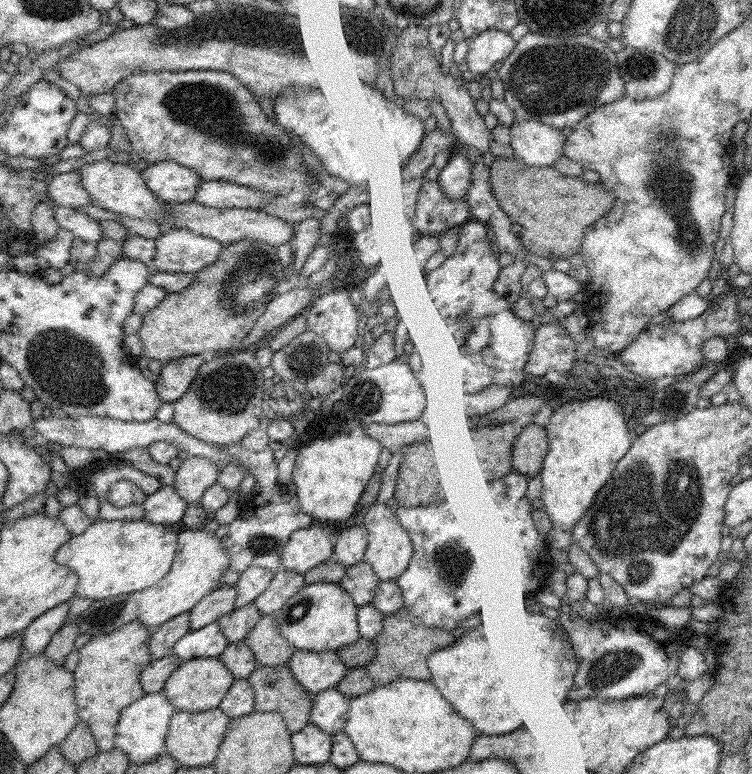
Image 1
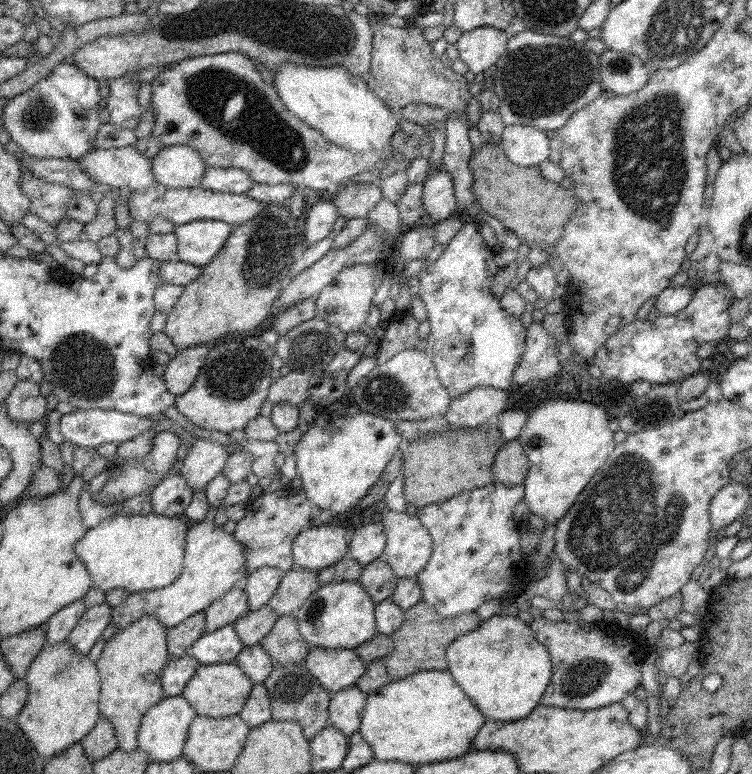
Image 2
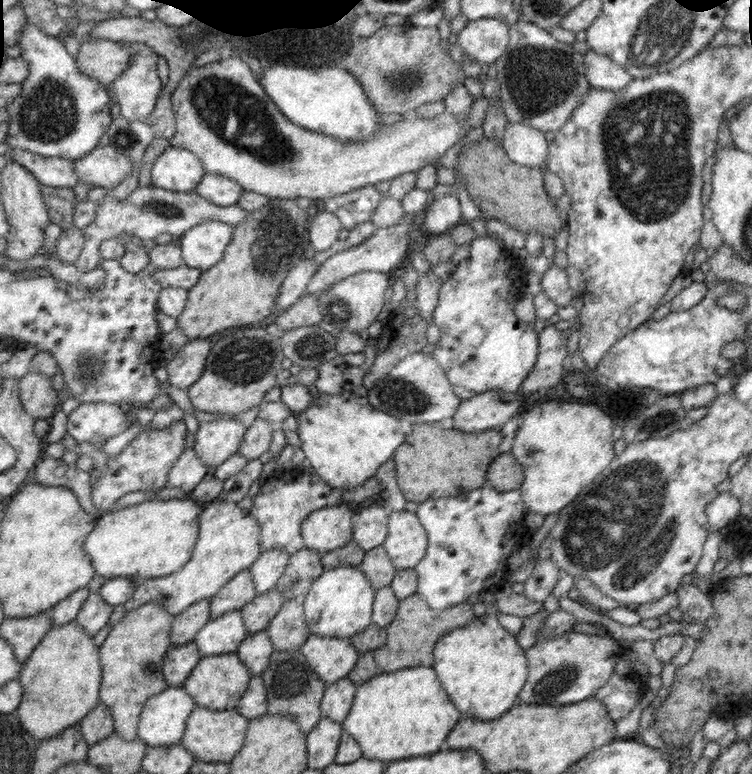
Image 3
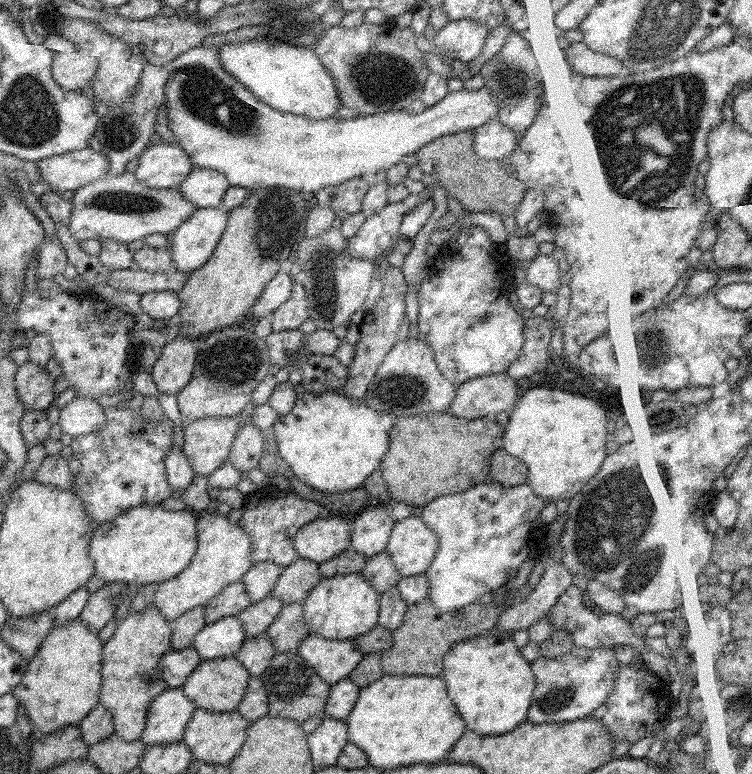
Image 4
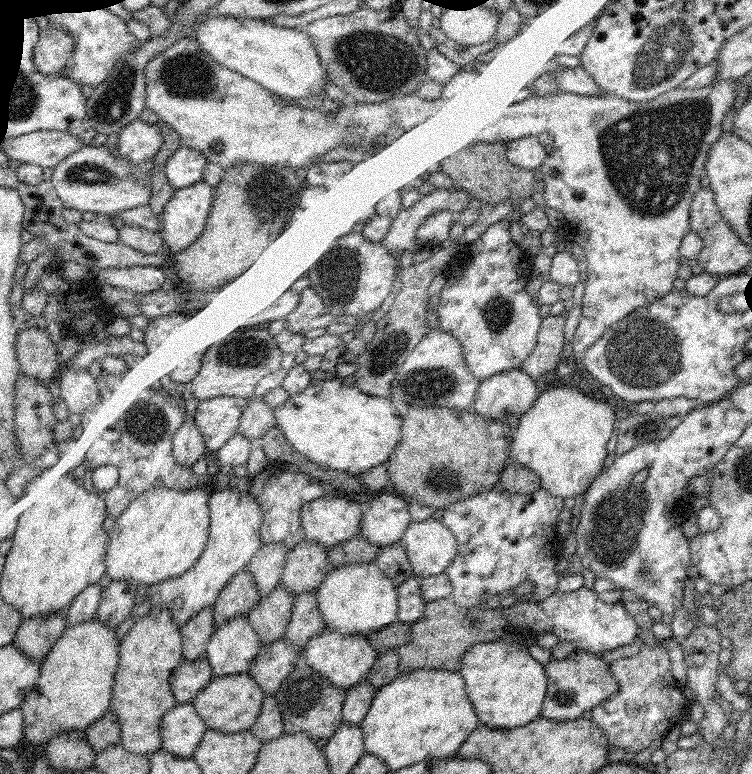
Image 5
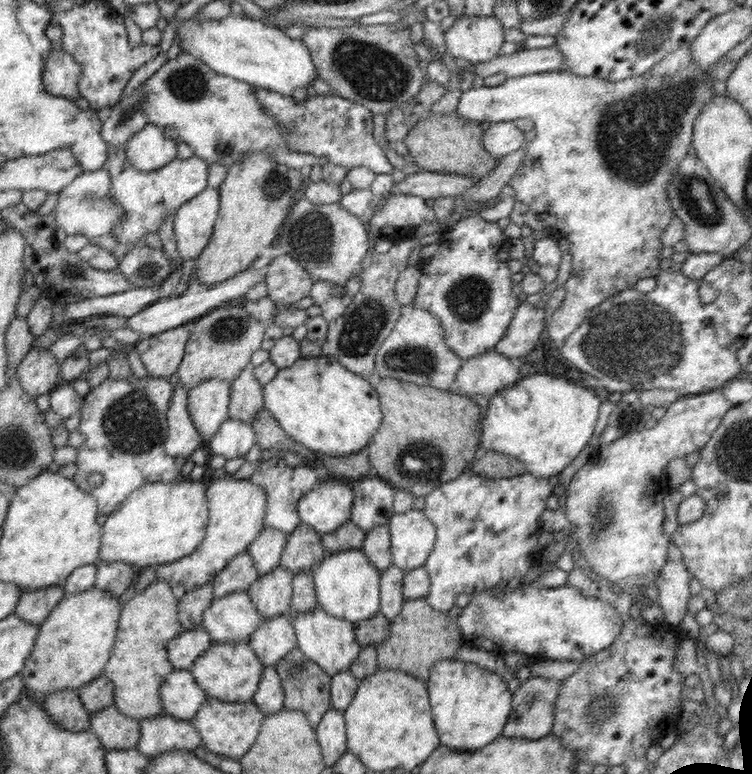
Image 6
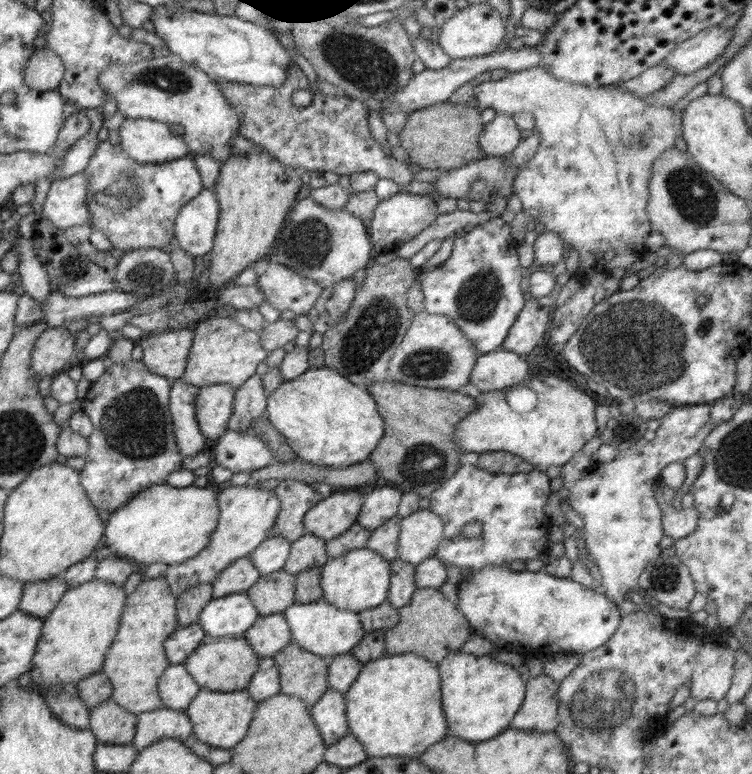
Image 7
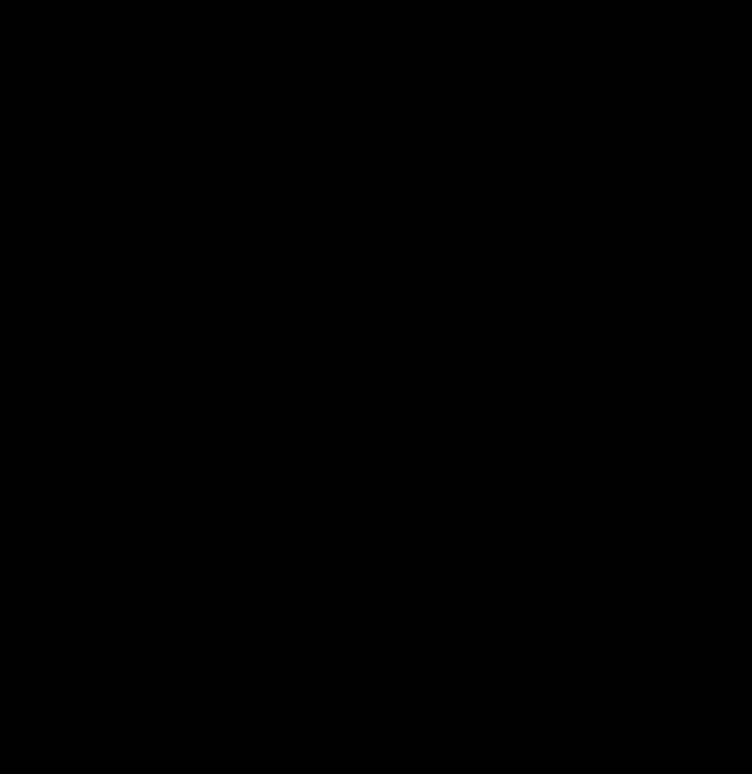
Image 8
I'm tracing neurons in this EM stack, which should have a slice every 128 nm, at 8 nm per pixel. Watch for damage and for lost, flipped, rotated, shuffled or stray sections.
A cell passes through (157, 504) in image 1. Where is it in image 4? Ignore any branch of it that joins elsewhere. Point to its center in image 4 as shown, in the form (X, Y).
(179, 475)

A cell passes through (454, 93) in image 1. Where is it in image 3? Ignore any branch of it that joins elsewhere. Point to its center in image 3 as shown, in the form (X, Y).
(402, 68)

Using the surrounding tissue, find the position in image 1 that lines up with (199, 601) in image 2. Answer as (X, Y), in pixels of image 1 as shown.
(188, 595)

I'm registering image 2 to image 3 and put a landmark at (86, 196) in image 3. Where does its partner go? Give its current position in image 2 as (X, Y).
(73, 193)

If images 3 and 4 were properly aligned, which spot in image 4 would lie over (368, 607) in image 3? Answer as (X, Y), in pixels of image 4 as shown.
(371, 617)

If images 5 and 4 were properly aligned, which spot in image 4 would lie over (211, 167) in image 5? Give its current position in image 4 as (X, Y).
(224, 185)

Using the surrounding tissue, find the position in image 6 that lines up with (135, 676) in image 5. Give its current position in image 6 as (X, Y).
(130, 651)

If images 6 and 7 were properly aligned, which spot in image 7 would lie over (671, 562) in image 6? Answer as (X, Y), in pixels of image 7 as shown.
(674, 566)

